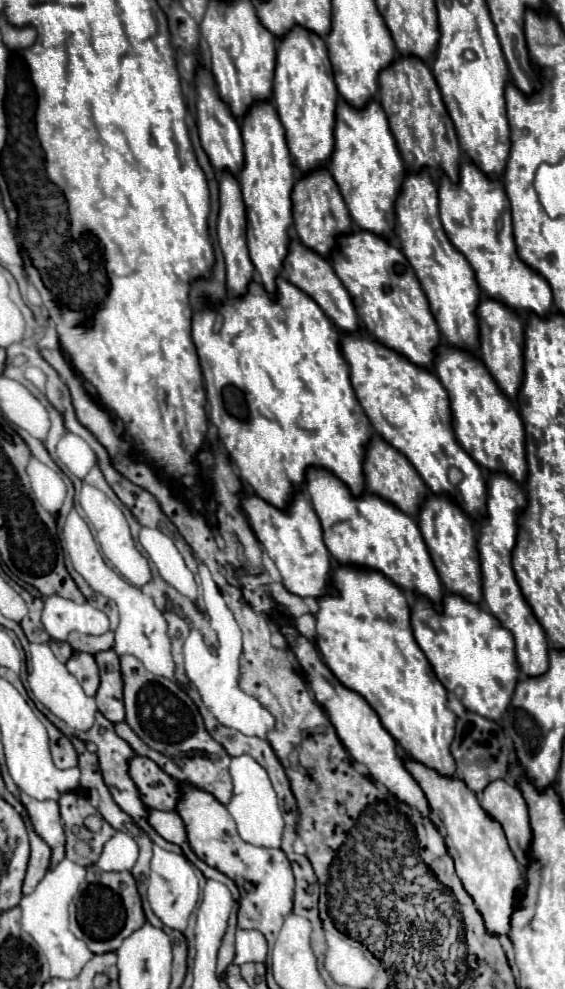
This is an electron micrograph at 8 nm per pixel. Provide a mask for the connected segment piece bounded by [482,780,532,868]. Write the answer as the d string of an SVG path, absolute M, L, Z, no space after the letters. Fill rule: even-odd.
M494 780L482 792L482 808L502 824L502 830L508 838L508 846L518 862L526 868L526 852L530 848L530 820L528 808L520 790L506 780Z

